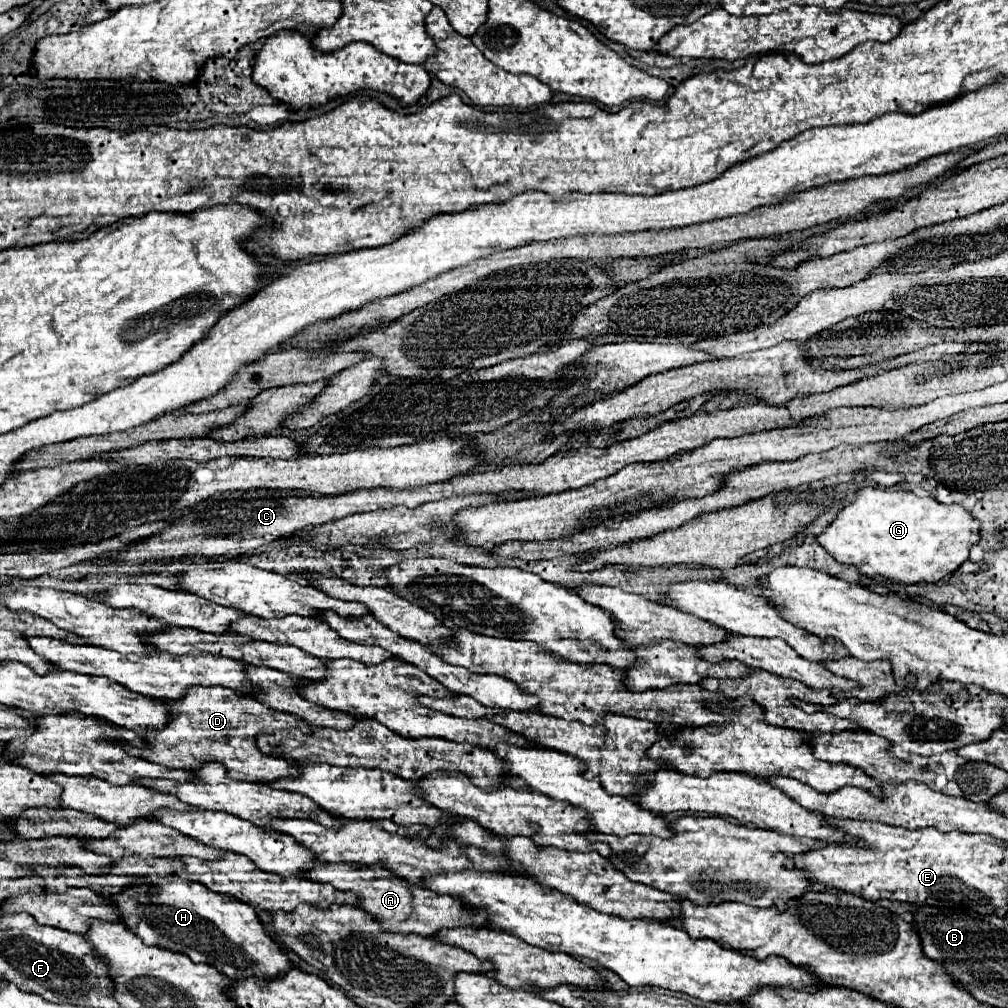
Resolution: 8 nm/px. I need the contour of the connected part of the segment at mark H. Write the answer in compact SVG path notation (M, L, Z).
M163 877L157 883L129 885L121 893L105 897L105 901L115 907L123 925L141 937L145 945L183 953L191 961L207 963L227 977L259 975L269 979L291 967L285 951L265 933L249 903L213 893L201 883Z

